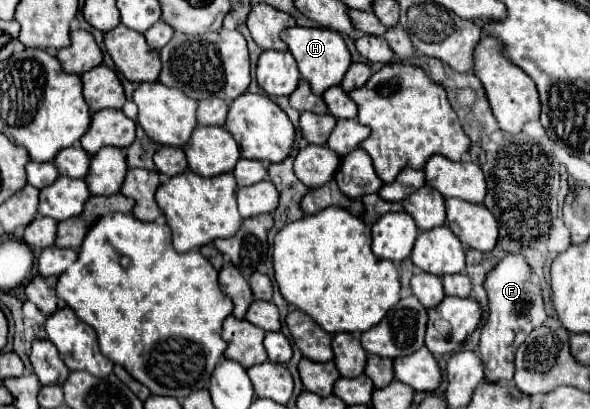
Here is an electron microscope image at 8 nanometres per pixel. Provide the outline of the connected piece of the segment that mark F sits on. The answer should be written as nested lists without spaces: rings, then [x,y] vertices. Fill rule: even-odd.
[[[506,254],[484,280],[488,294],[488,318],[480,336],[480,358],[484,362],[484,374],[490,382],[510,382],[514,378],[514,352],[526,340],[526,336],[544,324],[546,310],[540,286],[532,284],[532,268],[522,254]],[[508,338],[514,342],[510,346]]]

